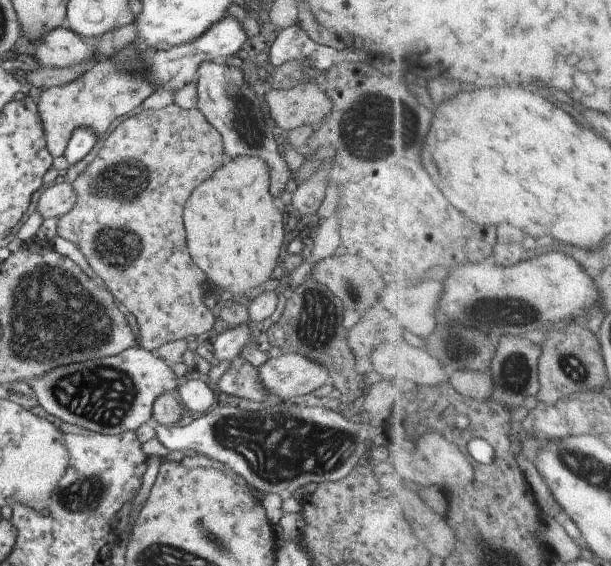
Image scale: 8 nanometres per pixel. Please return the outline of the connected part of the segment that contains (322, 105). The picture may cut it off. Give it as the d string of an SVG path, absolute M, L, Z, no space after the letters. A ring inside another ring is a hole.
M315 82L297 84L287 90L268 87L262 97L266 103L267 114L270 114L284 132L302 126L310 126L313 131L316 131L319 123L331 111L331 100L325 96L325 92L321 91Z

